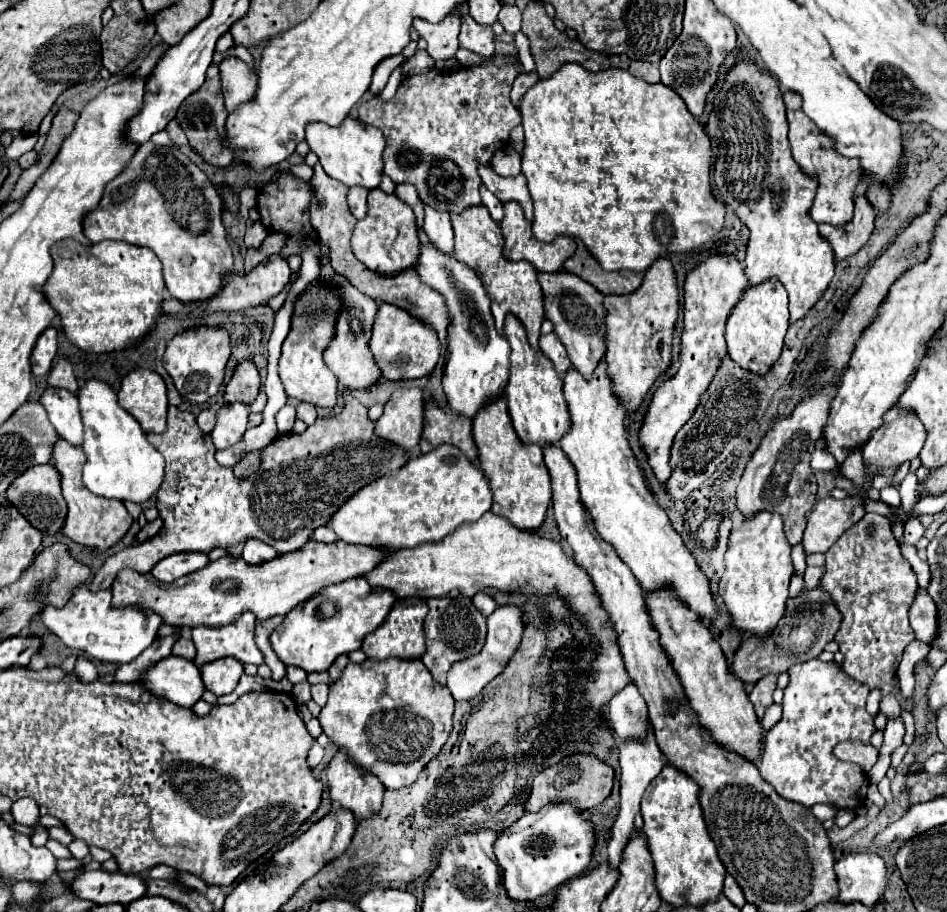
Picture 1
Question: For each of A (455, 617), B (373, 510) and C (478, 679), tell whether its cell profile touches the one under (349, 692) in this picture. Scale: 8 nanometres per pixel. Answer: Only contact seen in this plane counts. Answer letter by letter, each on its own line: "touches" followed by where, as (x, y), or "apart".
A: touches (431, 673)
B: apart
C: touches (451, 693)

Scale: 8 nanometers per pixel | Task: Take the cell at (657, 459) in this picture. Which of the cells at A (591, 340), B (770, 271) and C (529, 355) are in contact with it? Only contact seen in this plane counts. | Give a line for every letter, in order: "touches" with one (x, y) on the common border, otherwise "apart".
A: apart
B: touches (744, 274)
C: apart

